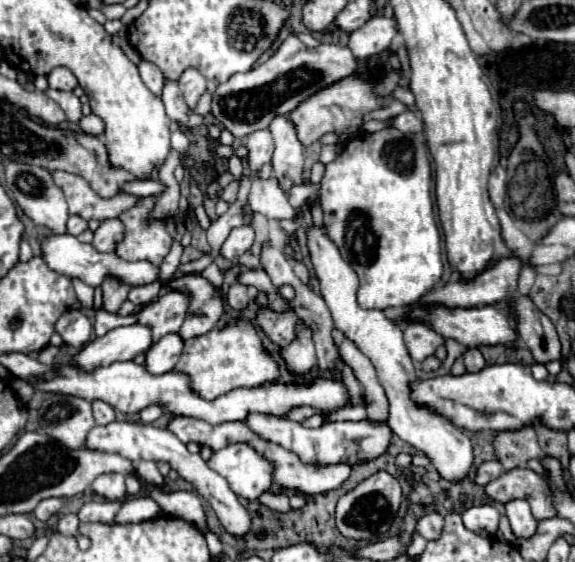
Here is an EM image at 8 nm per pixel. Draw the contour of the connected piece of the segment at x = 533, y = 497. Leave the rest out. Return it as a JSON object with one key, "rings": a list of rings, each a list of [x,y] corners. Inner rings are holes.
{"rings":[[[513,469],[503,473],[501,477],[485,485],[485,493],[493,501],[499,501],[499,487],[509,487],[507,499],[519,497],[529,501],[531,513],[533,517],[537,517],[537,521],[551,519],[557,515],[557,509],[553,507],[553,493],[549,483],[531,469]]]}

